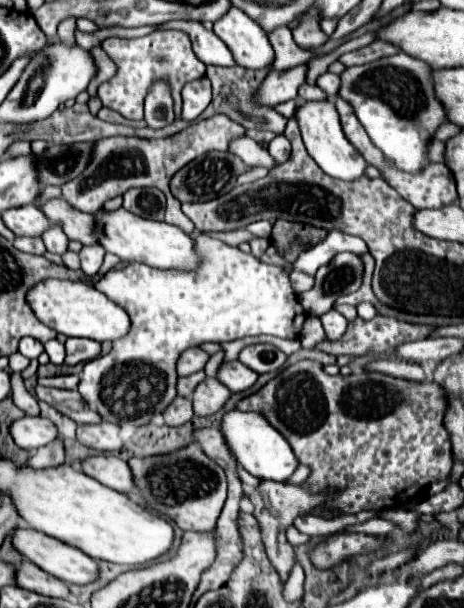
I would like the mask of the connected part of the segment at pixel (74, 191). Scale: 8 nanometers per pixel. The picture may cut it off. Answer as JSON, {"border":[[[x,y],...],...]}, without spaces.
{"border":[[[214,114],[206,120],[198,120],[198,122],[190,124],[186,130],[182,130],[170,138],[162,138],[162,140],[142,140],[142,138],[126,138],[126,136],[96,140],[90,164],[78,178],[74,178],[62,186],[62,198],[66,202],[70,202],[74,208],[94,214],[104,206],[106,200],[124,194],[128,188],[154,186],[154,188],[160,188],[168,198],[166,222],[172,226],[178,226],[186,234],[192,234],[192,230],[194,230],[192,220],[188,216],[184,216],[184,212],[180,210],[180,202],[170,192],[172,174],[176,174],[190,160],[194,160],[210,150],[226,150],[228,144],[234,138],[244,136],[244,132],[246,130],[240,124],[236,124],[234,120],[230,120],[226,114]]]}

